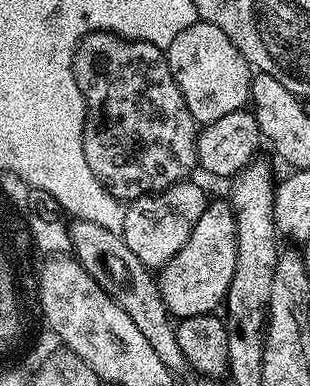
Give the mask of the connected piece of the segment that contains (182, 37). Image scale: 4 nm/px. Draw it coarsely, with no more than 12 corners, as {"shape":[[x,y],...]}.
{"shape":[[217,25],[165,48],[196,124],[248,106],[253,68]]}

